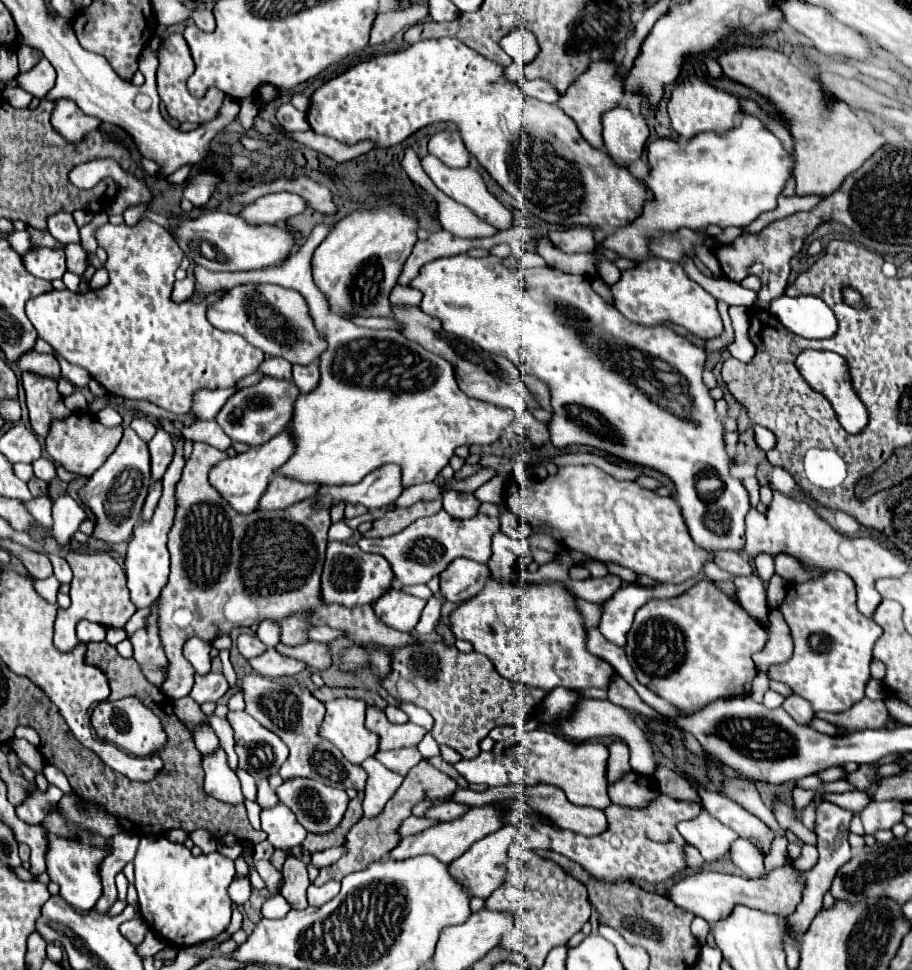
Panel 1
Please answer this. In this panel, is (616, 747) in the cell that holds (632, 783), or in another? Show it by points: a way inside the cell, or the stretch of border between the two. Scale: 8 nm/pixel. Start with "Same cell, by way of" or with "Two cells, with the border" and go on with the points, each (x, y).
Two cells, with the border (608, 785), (615, 784), (615, 782), (621, 781), (621, 778), (624, 778), (627, 774), (629, 774), (629, 772), (632, 771)

